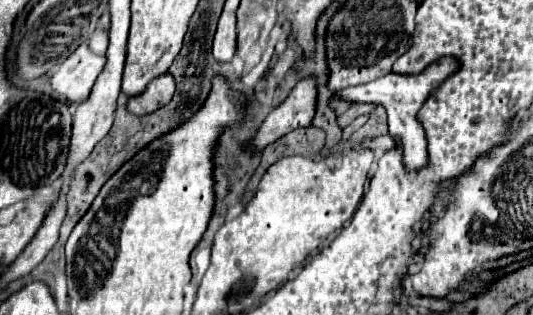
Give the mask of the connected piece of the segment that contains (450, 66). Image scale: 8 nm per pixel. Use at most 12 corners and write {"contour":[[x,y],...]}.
{"contour":[[441,58],[417,76],[387,74],[333,98],[381,104],[405,168],[427,164],[417,108],[457,62]]}

